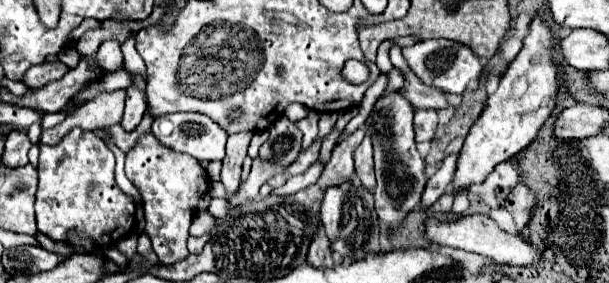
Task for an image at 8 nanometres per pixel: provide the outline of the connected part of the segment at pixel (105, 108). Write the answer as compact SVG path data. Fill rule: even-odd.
M118 89L81 104L73 114L69 114L65 118L65 122L61 122L59 126L53 126L49 130L43 130L41 142L55 146L77 126L83 130L99 130L105 126L119 124L123 118L125 99L126 90Z

